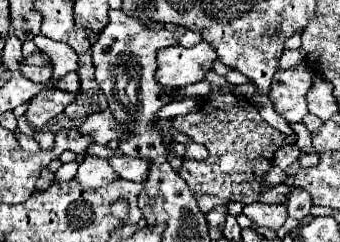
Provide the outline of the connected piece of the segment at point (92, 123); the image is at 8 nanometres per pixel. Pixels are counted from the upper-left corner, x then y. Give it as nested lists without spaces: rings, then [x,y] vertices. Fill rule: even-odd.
[[[105,109],[105,111],[89,115],[81,125],[81,133],[91,135],[95,139],[95,143],[99,143],[99,145],[107,145],[111,139],[121,137],[121,131],[115,125],[117,123],[113,123],[111,111]]]

